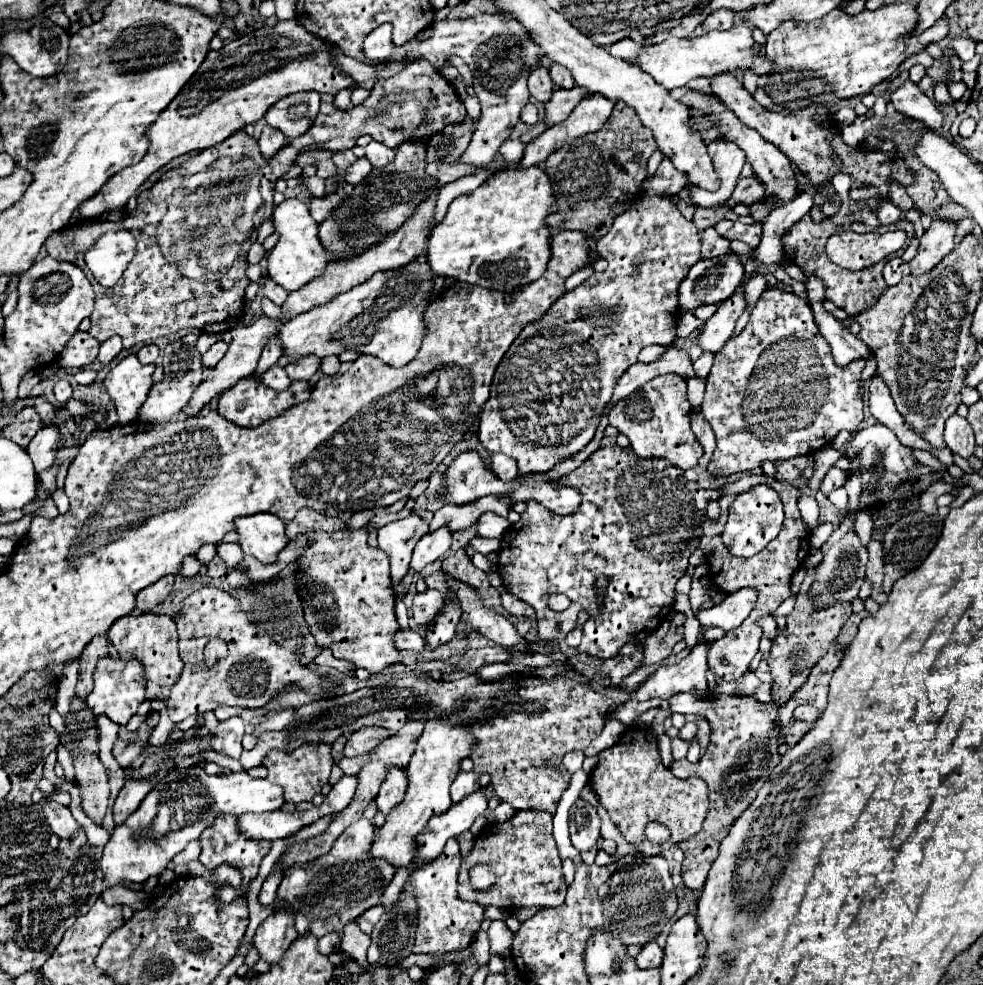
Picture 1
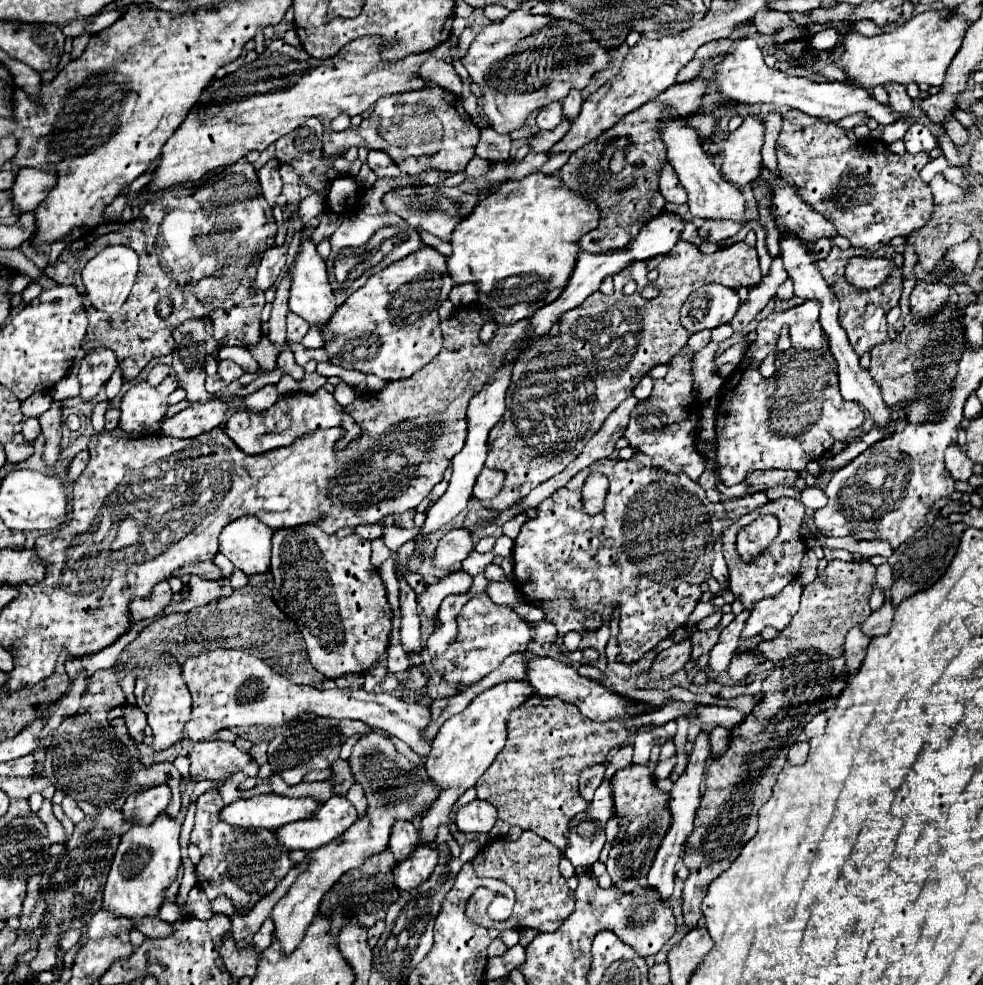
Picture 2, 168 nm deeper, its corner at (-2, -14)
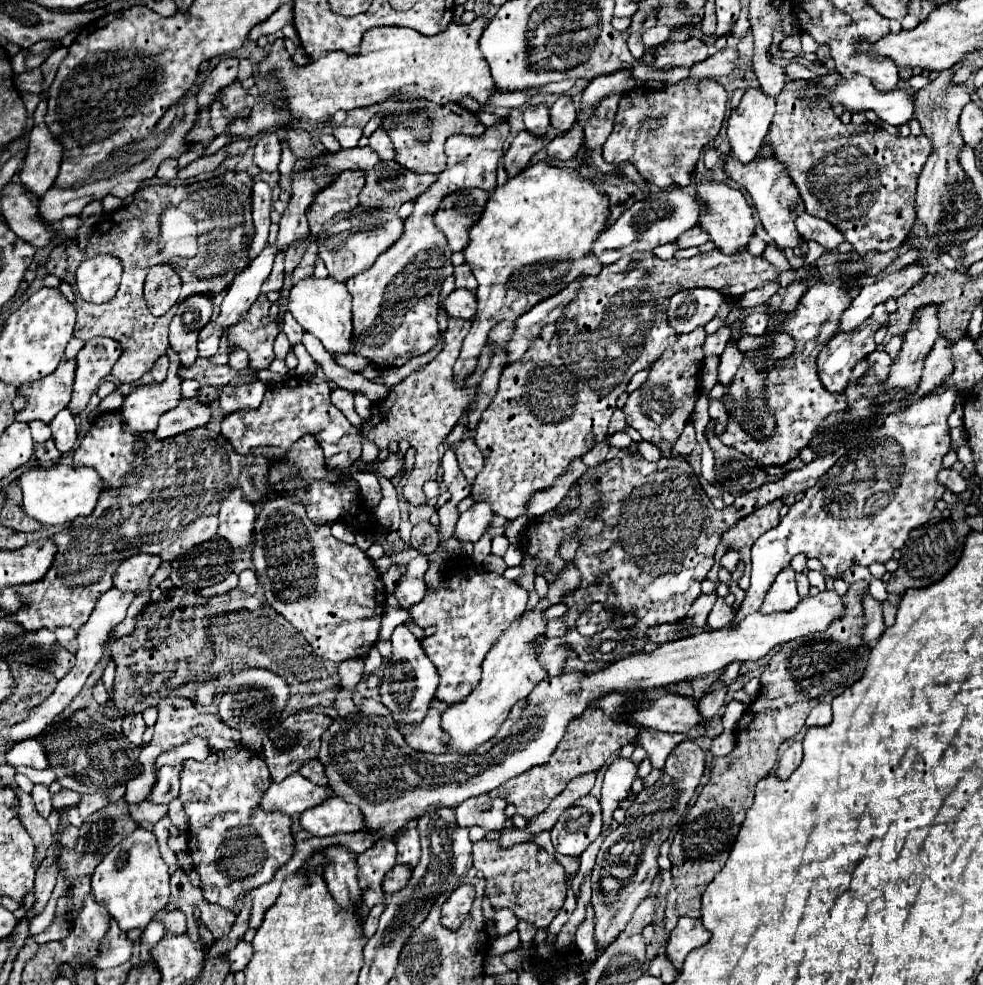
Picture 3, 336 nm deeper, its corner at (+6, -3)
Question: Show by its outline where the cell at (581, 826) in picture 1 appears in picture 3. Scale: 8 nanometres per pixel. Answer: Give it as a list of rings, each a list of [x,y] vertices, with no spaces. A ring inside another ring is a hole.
[[[585,795],[559,817],[551,829],[551,841],[557,853],[579,857],[597,839],[599,831],[601,803],[593,795]]]

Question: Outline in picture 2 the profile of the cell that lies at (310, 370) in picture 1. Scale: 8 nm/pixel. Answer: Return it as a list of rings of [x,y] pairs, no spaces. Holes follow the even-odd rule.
[[[313,372],[313,374],[305,374],[305,378],[303,378],[299,384],[301,384],[301,390],[305,390],[305,392],[315,392],[315,390],[319,390],[321,386],[325,386],[325,382],[327,382],[325,376]]]

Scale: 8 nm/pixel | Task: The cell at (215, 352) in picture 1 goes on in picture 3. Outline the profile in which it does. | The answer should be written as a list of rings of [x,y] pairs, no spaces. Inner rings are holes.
[[[233,349],[233,351],[229,353],[229,367],[231,367],[231,369],[241,371],[241,369],[245,369],[247,365],[249,365],[249,359],[247,359],[247,353],[245,353],[243,349]]]

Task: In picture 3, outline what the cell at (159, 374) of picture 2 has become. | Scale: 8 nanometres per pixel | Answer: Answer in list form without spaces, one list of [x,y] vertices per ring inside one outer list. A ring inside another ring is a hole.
[[[161,355],[161,357],[155,361],[153,369],[151,369],[153,381],[163,381],[165,375],[167,375],[167,367],[169,367],[169,357],[167,357],[167,355]]]

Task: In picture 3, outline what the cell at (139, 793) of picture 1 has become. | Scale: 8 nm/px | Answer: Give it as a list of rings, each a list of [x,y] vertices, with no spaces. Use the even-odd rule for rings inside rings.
[[[161,767],[157,771],[157,781],[147,797],[149,803],[171,803],[179,795],[179,767]]]

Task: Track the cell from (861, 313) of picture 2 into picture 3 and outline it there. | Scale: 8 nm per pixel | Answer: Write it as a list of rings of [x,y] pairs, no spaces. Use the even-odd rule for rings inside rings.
[[[882,304],[877,305],[873,315],[869,317],[861,327],[857,327],[857,329],[853,329],[853,331],[849,331],[849,333],[839,331],[839,333],[835,333],[835,335],[831,337],[829,343],[823,345],[823,349],[821,349],[819,357],[817,357],[817,369],[819,369],[819,379],[821,379],[821,383],[823,383],[829,391],[837,393],[837,391],[843,391],[843,389],[847,387],[853,365],[855,365],[857,361],[865,359],[871,351],[875,351],[875,339],[873,339],[873,335],[875,335],[875,331],[879,330],[879,327],[885,325],[888,316],[889,313],[887,313],[884,306]]]

